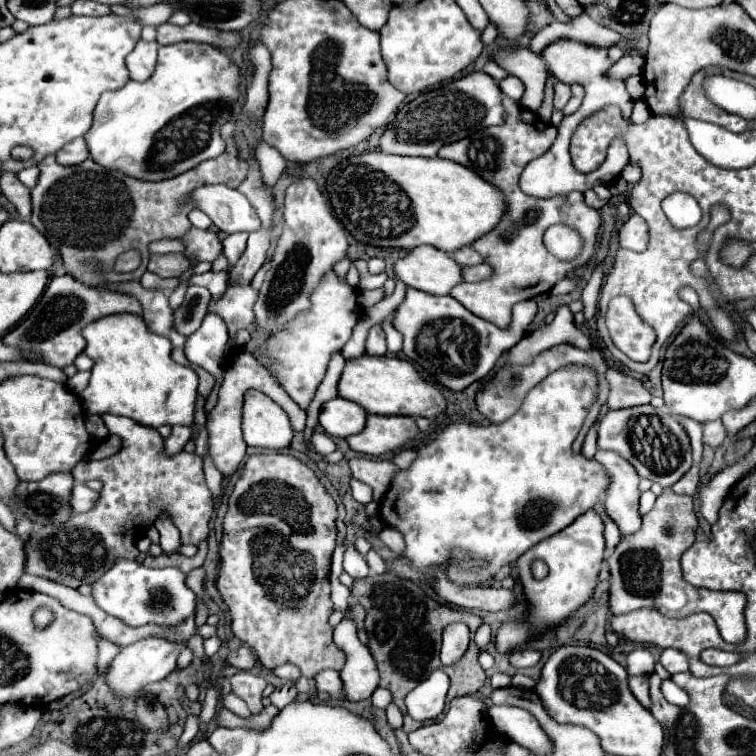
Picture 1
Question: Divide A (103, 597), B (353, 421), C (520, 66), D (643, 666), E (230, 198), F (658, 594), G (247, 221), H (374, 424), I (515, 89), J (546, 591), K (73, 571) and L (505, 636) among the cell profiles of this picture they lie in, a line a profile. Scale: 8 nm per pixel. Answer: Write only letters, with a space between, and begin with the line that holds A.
A
B
C
D
E G
F
H
I
J L
K

